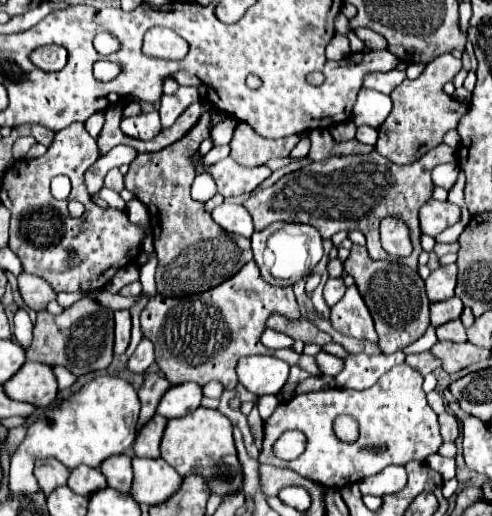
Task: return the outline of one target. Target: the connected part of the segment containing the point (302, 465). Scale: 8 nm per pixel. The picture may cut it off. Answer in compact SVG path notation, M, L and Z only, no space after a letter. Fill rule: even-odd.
M399 364L389 370L373 388L367 390L321 390L297 394L289 402L281 402L275 412L263 422L263 450L259 456L261 464L273 464L279 468L289 468L313 482L327 488L343 488L355 484L361 478L381 472L385 466L399 464L405 466L409 460L427 460L443 444L437 414L429 408L425 392L421 390L423 376L411 370L407 364ZM339 414L349 414L359 424L359 438L349 444L337 438L333 422ZM285 430L301 430L307 436L305 454L297 460L283 462L273 454L273 442ZM365 446L385 446L385 452L371 454L363 450Z

